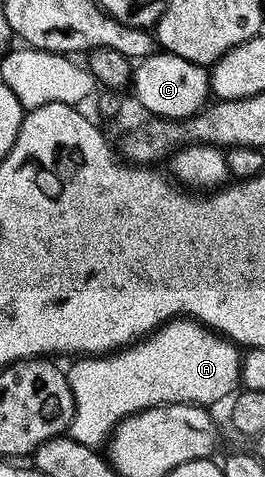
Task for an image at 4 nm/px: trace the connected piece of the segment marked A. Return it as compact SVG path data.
M169 319L139 341L111 355L88 355L88 365L79 365L77 360L73 360L67 370L72 373L72 383L66 387L70 394L67 432L72 440L96 447L100 440L103 442L111 434L123 417L132 413L155 405L212 407L215 401L222 400L224 396L227 398L242 377L242 353L228 338L213 333L195 319Z

